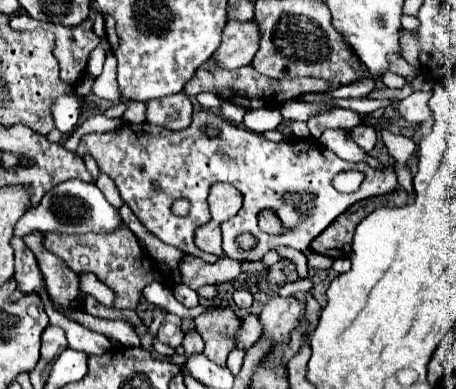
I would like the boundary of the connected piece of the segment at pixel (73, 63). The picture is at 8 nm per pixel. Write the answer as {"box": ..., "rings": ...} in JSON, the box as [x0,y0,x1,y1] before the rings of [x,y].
{"box":[45,20,99,84],"rings":[[[93,20],[73,28],[57,24],[45,24],[45,28],[55,34],[55,58],[61,66],[61,78],[69,84],[79,82],[85,76],[91,50],[99,44],[99,36],[93,32]]]}

